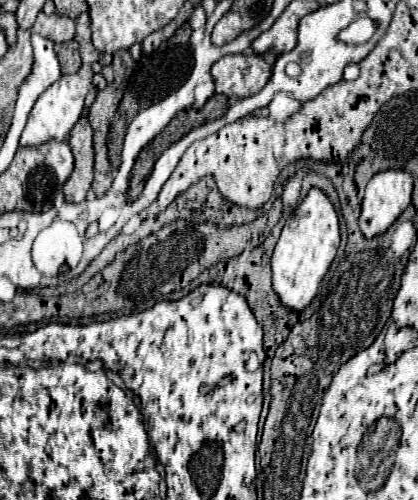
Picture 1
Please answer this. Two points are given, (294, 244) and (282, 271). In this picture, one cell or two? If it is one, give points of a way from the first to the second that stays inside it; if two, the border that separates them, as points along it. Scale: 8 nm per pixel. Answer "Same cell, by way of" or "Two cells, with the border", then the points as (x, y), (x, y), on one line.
Same cell, by way of (295, 259)

